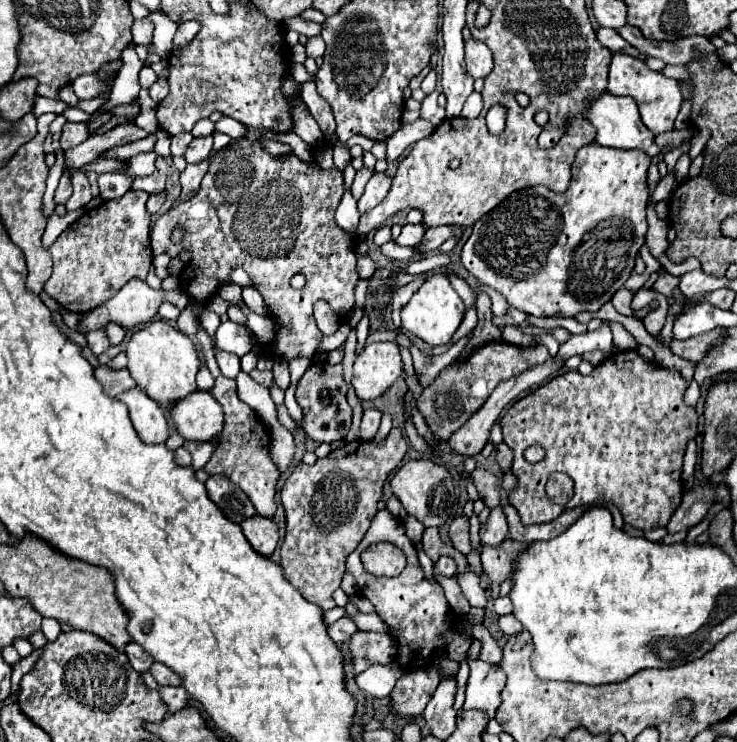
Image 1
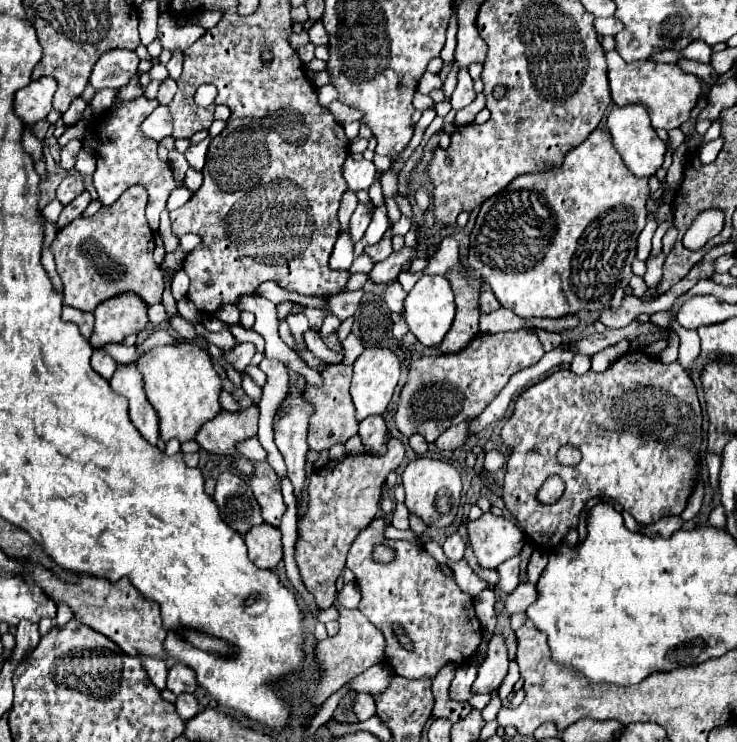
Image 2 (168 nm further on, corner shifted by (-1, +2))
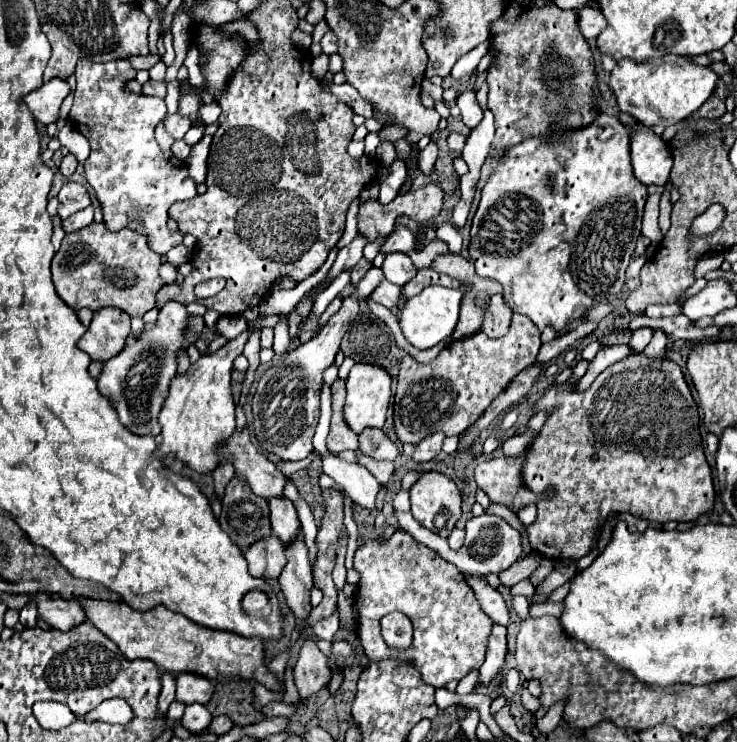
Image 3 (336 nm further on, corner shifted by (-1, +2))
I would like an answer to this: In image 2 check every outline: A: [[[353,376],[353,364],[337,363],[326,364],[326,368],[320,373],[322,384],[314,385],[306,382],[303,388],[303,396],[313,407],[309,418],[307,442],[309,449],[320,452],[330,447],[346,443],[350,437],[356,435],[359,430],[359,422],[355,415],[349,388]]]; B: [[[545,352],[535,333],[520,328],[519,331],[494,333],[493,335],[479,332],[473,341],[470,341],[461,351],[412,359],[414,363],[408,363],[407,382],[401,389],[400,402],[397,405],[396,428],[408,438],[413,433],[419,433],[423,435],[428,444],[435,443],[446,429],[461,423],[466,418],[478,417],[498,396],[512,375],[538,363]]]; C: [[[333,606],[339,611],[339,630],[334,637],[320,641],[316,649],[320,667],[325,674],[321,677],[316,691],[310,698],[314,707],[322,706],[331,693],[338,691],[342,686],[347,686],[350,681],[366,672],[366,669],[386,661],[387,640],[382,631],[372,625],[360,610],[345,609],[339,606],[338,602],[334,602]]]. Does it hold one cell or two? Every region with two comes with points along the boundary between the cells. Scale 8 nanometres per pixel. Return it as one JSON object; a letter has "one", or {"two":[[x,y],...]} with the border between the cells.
{"A":"one","B":"one","C":"one"}

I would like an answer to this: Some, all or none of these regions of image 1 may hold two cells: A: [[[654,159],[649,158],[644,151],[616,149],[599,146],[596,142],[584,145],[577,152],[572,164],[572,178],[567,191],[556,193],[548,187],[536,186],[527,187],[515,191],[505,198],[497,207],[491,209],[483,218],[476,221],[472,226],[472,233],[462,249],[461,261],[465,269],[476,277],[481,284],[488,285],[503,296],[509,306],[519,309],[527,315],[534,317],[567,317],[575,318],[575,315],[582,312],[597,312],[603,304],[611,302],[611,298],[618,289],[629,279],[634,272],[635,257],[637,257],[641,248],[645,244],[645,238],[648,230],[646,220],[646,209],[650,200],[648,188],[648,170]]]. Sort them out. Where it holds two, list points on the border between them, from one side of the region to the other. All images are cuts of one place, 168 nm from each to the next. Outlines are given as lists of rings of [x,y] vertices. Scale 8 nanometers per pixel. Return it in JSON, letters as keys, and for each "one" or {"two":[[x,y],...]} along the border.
{"A":"one"}

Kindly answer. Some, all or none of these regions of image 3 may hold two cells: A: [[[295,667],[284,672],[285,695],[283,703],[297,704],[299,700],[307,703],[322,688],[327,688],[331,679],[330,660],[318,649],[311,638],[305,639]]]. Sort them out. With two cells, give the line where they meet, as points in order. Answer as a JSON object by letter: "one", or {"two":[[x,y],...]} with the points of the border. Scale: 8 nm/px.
{"A":{"two":[[293,667],[292,674],[299,699]]}}

